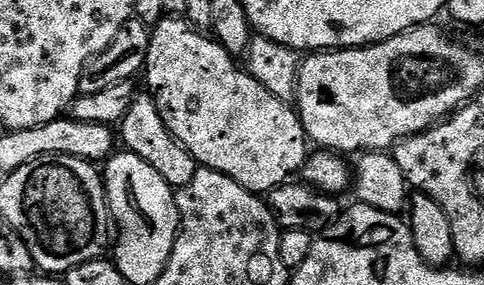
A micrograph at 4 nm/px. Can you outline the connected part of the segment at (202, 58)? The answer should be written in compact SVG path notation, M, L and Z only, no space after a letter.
M187 19L160 20L151 29L150 50L146 65L147 91L156 100L162 122L194 154L197 165L218 170L226 178L234 178L238 186L257 194L273 192L280 184L289 183L292 176L301 171L310 155L310 141L299 111L289 101L274 98L262 82L238 65L237 57L231 56L207 31L194 27Z

